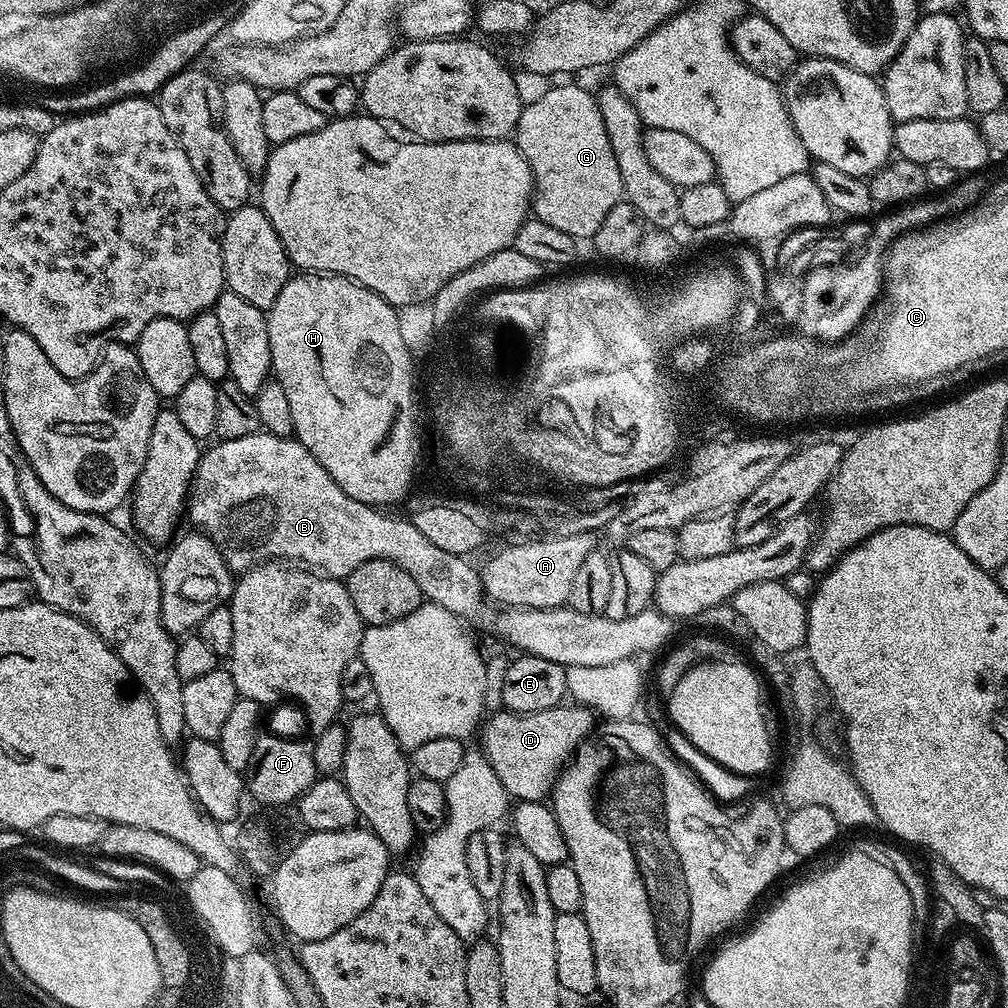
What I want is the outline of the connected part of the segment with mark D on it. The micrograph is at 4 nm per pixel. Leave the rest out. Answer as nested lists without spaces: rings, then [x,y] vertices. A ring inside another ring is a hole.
[[[565,702],[541,712],[521,714],[507,710],[499,711],[493,716],[491,713],[483,721],[478,732],[479,747],[490,762],[490,766],[494,766],[498,782],[502,782],[502,786],[513,801],[547,801],[557,776],[571,760],[576,747],[593,731],[592,709],[584,708],[575,702]]]

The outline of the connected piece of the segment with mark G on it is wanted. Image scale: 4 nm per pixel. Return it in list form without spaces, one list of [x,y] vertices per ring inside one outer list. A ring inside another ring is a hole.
[[[560,84],[557,88],[548,88],[541,94],[537,100],[532,100],[523,105],[520,110],[520,117],[516,123],[514,133],[514,143],[516,149],[526,158],[526,162],[532,171],[532,207],[535,219],[546,222],[550,226],[554,226],[558,230],[564,231],[565,234],[577,238],[590,238],[598,230],[598,226],[602,226],[602,222],[606,219],[606,214],[610,214],[613,206],[621,203],[624,187],[622,186],[622,174],[618,174],[618,162],[614,159],[614,150],[610,146],[610,138],[606,138],[606,126],[602,122],[602,110],[598,106],[596,96],[588,93],[586,89],[579,88],[576,84]]]

